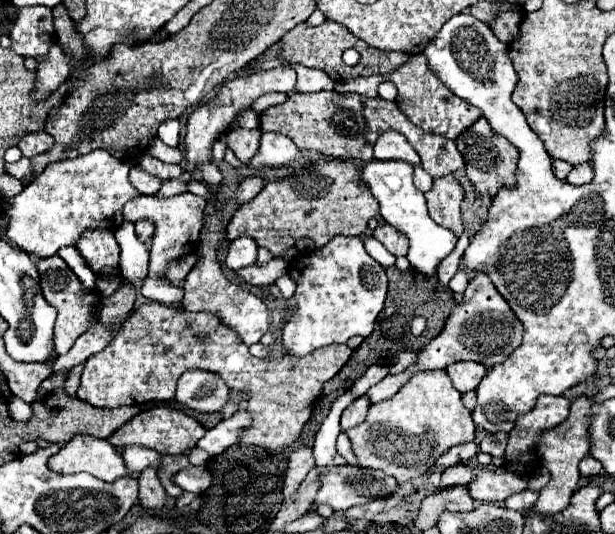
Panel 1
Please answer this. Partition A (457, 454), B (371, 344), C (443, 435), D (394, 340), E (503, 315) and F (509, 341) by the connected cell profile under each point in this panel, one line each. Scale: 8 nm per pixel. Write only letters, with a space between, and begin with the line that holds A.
A
B D
C
E F

